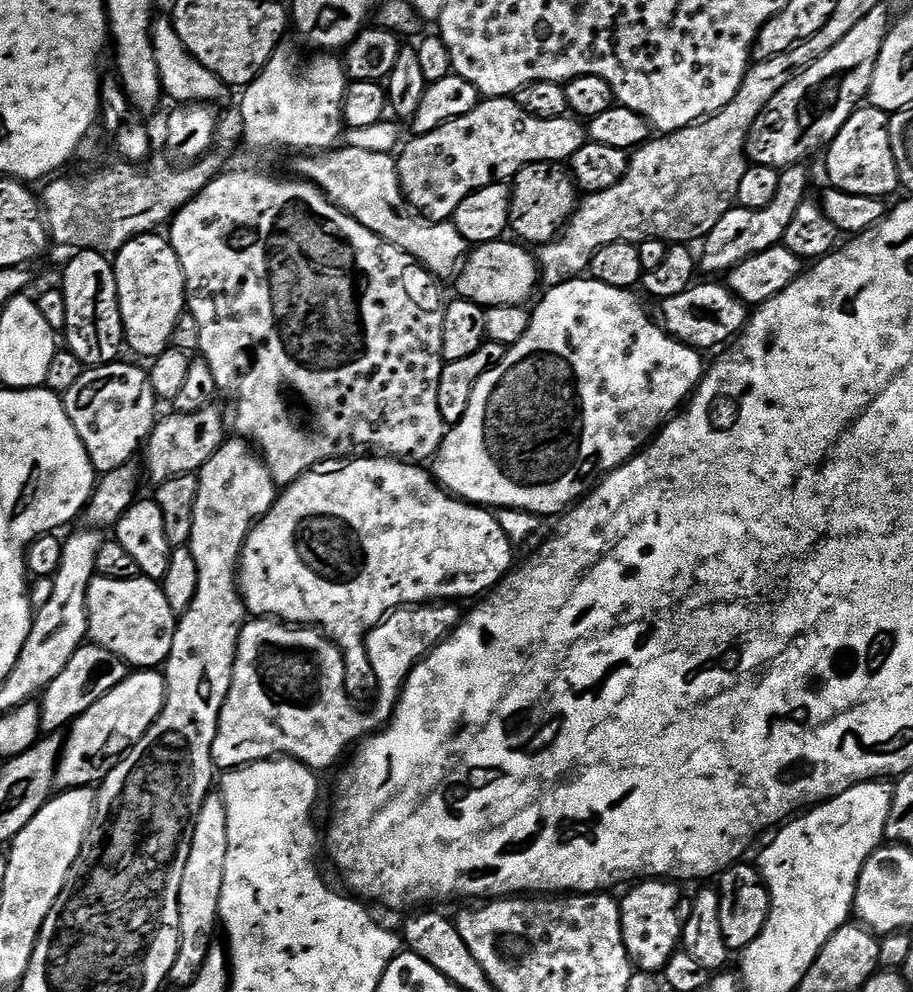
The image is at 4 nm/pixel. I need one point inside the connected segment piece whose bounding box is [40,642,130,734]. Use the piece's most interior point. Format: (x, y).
(93, 671)

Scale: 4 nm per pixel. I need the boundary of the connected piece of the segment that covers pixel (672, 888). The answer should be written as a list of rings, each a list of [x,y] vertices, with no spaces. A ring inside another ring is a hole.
[[[648,878],[632,887],[627,889],[629,892],[620,900],[624,945],[639,971],[663,973],[670,958],[682,944],[682,921],[676,913],[682,897],[681,885],[664,878]]]

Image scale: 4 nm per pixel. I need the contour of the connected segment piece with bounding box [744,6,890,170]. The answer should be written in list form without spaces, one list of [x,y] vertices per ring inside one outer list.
[[[882,6],[872,7],[867,14],[850,30],[849,33],[846,33],[845,37],[842,38],[840,42],[832,49],[826,51],[826,53],[821,54],[821,56],[816,57],[811,64],[808,64],[807,67],[797,71],[792,79],[788,80],[786,86],[782,90],[776,92],[774,98],[771,99],[764,109],[764,111],[757,117],[755,122],[752,124],[752,128],[748,133],[748,141],[744,145],[744,150],[748,159],[748,156],[751,160],[751,163],[755,165],[766,165],[768,167],[783,170],[787,167],[792,167],[793,164],[801,163],[805,158],[804,156],[810,151],[816,149],[821,143],[821,146],[829,145],[832,143],[834,137],[841,132],[842,126],[845,125],[845,122],[850,119],[850,117],[855,112],[858,105],[863,103],[863,100],[867,97],[868,88],[872,84],[872,78],[874,70],[876,69],[877,58],[880,57],[880,47],[884,44],[884,38],[887,35],[888,29],[890,27],[890,19],[888,20],[888,12]]]

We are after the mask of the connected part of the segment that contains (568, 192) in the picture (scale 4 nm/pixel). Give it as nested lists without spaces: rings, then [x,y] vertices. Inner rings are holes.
[[[560,162],[528,164],[521,172],[516,173],[510,184],[510,191],[512,194],[511,231],[513,233],[516,231],[521,236],[517,237],[529,245],[536,244],[535,246],[543,246],[549,240],[555,239],[565,222],[571,217],[578,206],[578,189],[570,175],[569,169]]]

